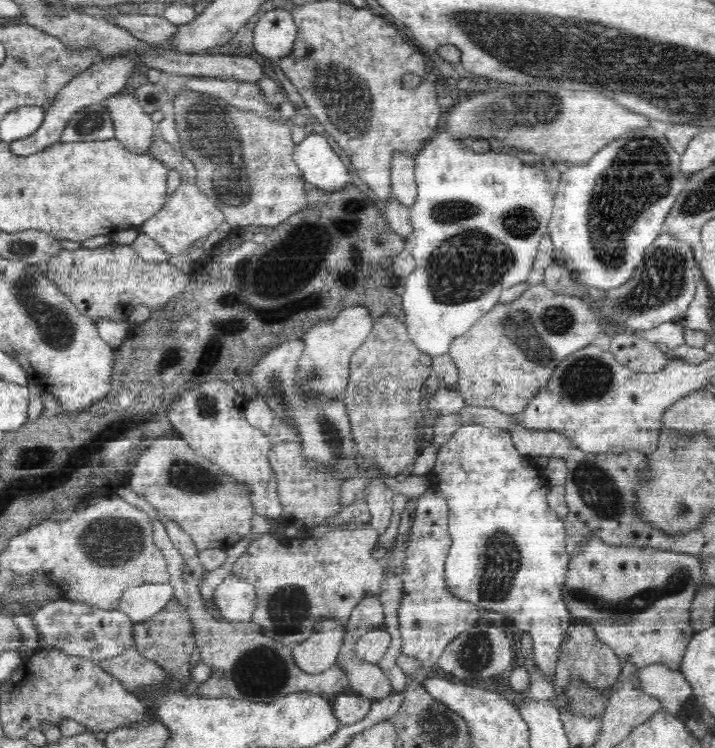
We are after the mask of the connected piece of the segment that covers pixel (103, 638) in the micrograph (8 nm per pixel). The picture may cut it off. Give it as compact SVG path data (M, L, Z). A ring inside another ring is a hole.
M56 599L41 606L32 619L41 641L46 642L51 648L62 651L68 656L86 658L94 663L121 655L127 648L135 646L133 639L134 622L132 622L126 614L120 612L118 608L101 609L83 602Z

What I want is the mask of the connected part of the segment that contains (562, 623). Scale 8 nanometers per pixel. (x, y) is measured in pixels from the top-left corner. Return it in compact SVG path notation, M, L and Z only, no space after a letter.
M472 423L454 432L454 435L447 440L447 442L440 446L438 452L438 459L434 466L434 472L436 472L436 478L438 478L438 486L440 492L446 498L449 508L448 514L448 530L451 536L451 547L445 564L445 583L447 589L460 600L471 602L475 604L480 610L493 610L494 612L500 612L509 619L517 632L529 632L533 647L531 648L531 660L533 665L545 676L556 676L555 670L557 662L559 661L560 654L560 642L564 640L568 629L570 628L570 613L565 607L562 600L562 587L568 572L568 566L570 566L571 556L566 551L566 531L564 519L560 518L555 511L550 510L550 506L547 501L548 483L546 480L542 480L542 471L537 466L534 466L530 460L524 460L524 458L517 452L514 447L513 441L509 431L500 430L500 428L484 428L484 426Z

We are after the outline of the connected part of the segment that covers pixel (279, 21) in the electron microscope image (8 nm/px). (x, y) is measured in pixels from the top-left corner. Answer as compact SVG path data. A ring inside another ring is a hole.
M290 11L266 12L253 28L253 46L260 56L278 60L294 49L298 27Z

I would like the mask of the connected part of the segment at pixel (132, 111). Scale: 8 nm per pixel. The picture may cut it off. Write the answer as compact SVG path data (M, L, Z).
M134 94L112 95L104 99L112 117L114 136L130 152L150 154L156 124L151 114L144 112Z

